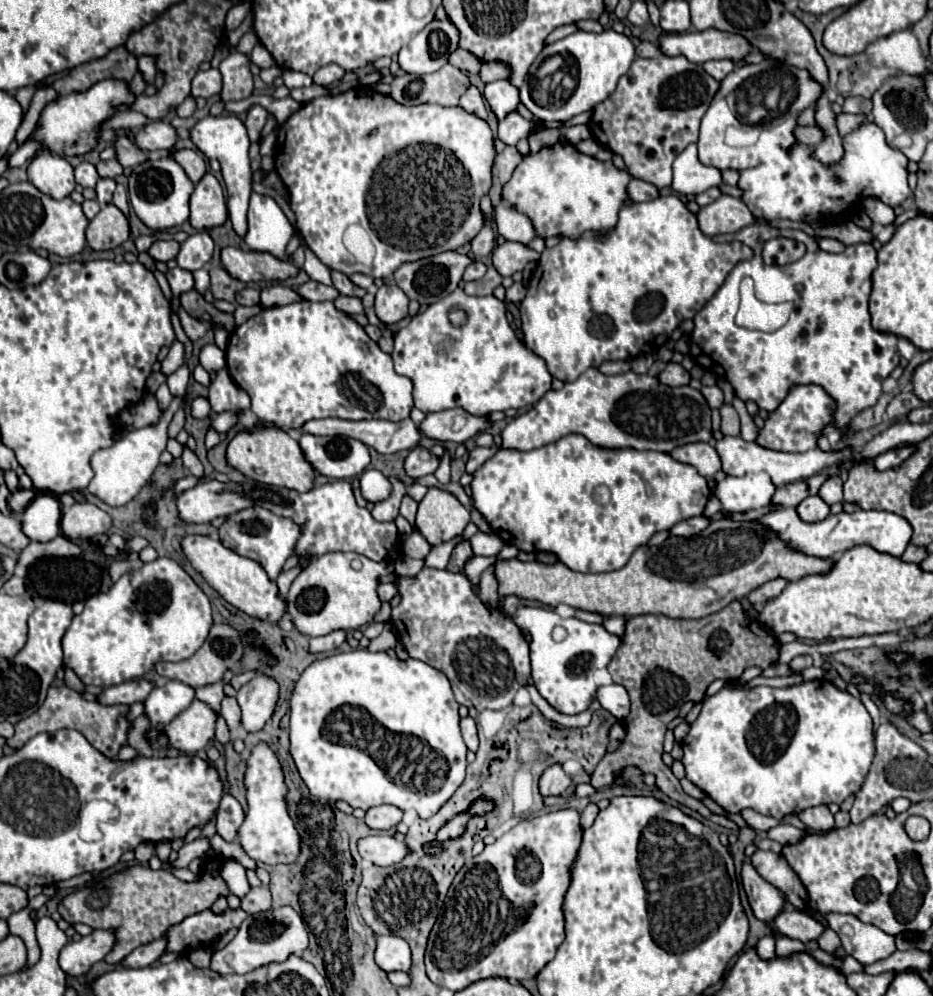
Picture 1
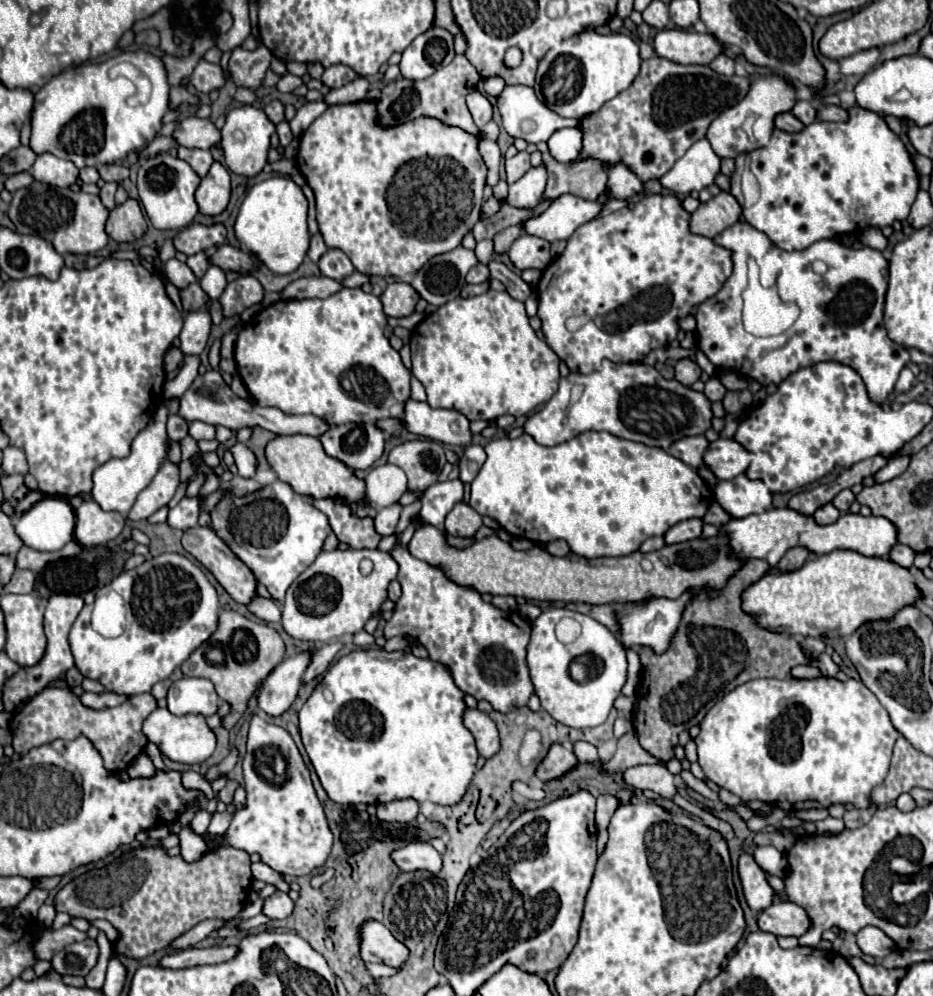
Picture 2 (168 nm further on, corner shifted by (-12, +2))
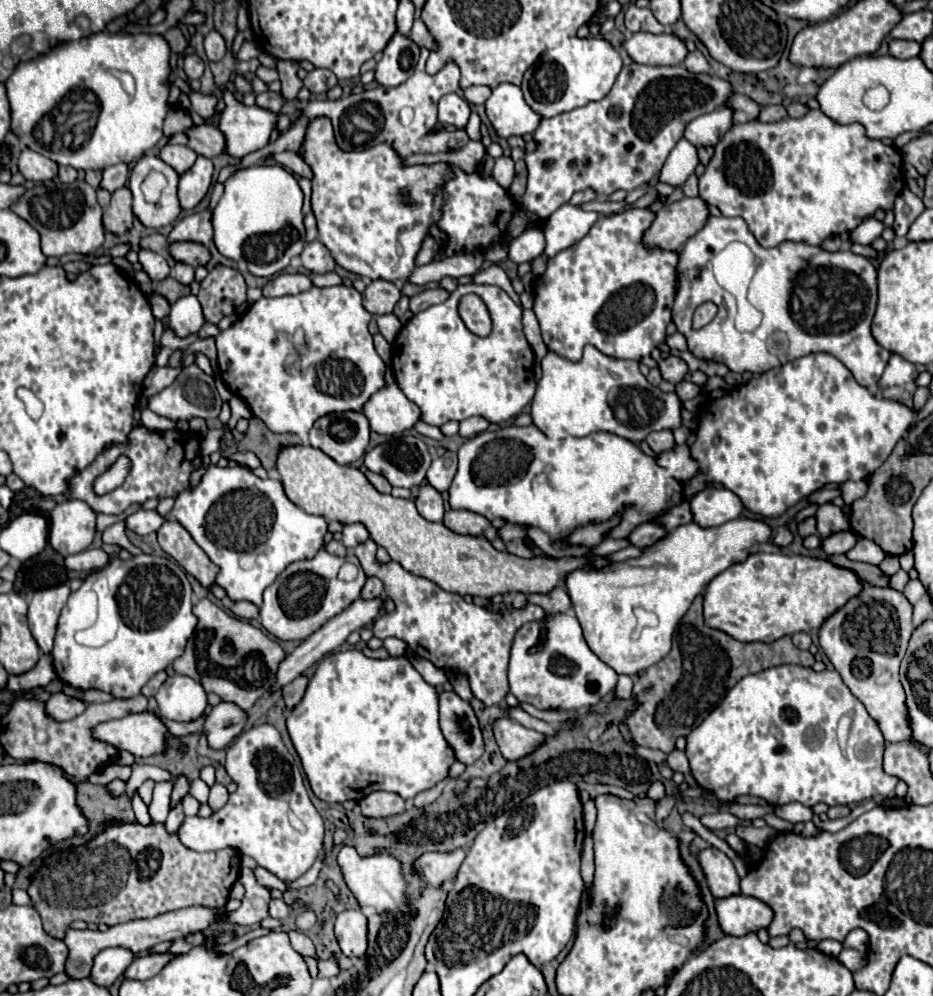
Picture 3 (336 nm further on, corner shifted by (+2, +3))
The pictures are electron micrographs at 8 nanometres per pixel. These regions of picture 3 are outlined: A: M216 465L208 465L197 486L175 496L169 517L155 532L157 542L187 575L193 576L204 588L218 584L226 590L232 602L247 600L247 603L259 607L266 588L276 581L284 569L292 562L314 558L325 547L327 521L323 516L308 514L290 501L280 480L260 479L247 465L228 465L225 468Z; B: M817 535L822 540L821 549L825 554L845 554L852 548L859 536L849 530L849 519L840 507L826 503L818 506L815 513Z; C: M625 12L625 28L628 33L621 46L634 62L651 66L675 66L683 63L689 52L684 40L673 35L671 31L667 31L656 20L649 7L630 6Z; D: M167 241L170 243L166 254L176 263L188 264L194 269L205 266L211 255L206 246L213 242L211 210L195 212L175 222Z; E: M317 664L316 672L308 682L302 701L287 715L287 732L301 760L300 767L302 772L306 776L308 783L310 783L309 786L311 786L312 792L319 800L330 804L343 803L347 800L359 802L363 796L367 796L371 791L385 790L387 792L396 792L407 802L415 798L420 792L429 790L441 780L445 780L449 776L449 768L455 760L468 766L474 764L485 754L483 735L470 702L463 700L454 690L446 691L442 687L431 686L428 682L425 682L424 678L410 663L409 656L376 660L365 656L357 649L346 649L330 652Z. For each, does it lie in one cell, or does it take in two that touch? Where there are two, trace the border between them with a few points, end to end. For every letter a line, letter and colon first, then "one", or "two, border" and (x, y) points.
A: two, border (169, 517), (173, 517), (186, 530), (193, 541), (217, 568), (213, 579), (214, 584)
B: two, border (848, 529), (839, 531), (822, 540)
C: two, border (666, 31), (661, 33), (648, 31), (628, 33)
D: two, border (170, 242), (172, 240), (196, 241), (205, 246)
E: two, border (436, 687), (439, 730), (455, 759)

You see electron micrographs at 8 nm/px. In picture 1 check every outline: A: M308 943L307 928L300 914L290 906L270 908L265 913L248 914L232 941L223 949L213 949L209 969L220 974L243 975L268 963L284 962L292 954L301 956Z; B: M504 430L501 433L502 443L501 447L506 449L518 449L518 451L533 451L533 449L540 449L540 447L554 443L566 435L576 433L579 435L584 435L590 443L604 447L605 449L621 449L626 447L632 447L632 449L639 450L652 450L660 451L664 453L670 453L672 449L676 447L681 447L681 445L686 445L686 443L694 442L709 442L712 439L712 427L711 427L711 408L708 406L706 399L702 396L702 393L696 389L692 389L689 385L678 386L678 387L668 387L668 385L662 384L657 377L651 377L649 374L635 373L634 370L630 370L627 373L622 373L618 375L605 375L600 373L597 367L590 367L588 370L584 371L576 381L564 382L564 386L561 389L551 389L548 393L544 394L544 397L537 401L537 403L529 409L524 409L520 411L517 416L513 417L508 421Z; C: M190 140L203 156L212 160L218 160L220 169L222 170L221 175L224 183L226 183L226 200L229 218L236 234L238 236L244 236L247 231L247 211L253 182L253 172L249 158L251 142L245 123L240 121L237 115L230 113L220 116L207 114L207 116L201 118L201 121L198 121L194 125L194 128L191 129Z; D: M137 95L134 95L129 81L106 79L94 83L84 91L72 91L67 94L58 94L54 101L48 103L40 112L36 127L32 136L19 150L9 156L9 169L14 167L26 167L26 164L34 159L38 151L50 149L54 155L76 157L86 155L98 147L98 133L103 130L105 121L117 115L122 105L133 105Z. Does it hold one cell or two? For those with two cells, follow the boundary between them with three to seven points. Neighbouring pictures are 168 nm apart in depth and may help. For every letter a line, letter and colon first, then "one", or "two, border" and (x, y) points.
A: one
B: one
C: one
D: one

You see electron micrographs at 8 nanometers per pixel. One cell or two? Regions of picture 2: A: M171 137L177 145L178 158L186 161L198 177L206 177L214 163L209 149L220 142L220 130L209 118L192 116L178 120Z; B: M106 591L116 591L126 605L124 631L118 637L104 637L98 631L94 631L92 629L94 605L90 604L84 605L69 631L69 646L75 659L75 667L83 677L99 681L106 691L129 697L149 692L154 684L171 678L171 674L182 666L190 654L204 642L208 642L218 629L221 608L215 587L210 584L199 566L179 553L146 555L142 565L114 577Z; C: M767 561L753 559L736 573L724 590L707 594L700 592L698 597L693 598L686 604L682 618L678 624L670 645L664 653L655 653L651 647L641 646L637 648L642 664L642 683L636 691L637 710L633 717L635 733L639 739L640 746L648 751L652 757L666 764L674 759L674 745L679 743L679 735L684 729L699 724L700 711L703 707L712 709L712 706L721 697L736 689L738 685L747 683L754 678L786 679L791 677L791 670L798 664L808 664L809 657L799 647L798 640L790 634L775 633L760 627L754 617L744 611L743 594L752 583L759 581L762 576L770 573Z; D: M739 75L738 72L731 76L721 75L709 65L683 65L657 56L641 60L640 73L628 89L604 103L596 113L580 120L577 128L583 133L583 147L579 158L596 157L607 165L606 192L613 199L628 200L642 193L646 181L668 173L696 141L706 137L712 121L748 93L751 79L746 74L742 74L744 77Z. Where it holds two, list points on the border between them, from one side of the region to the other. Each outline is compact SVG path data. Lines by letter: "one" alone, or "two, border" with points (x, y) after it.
A: two, border (177, 146), (206, 148), (208, 150)
B: one
C: one
D: two, border (608, 167), (616, 162), (622, 162), (644, 182)

